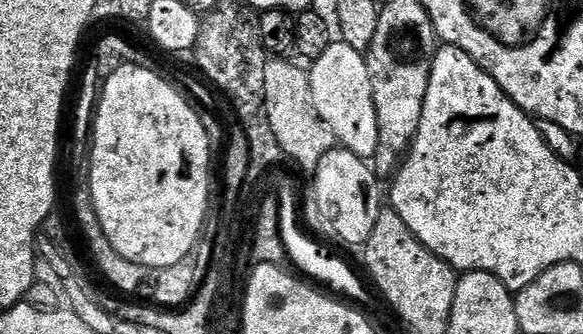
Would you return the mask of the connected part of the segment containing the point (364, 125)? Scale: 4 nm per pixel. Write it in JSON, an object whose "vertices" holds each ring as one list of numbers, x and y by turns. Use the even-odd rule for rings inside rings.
{"vertices":[[334,42,308,69,311,94,315,110,331,126,337,143,348,152,354,152,362,160,372,161,375,146,379,146,379,126,375,122,375,102,371,94,371,74,367,70,365,56,351,50,351,46]]}

